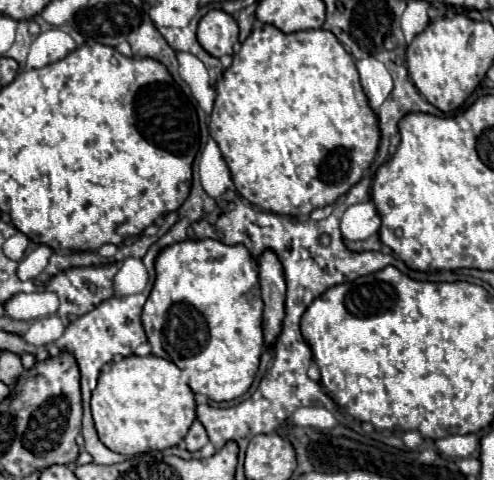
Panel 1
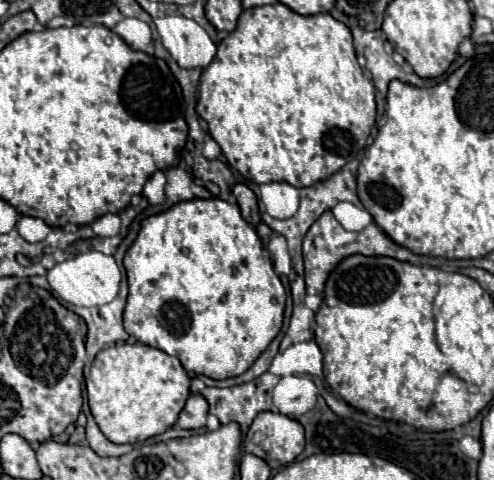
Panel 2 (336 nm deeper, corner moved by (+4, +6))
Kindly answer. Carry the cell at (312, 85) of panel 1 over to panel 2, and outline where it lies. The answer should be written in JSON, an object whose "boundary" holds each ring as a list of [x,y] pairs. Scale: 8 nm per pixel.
{"boundary":[[[273,3],[273,5],[261,5],[261,7],[251,7],[243,9],[239,15],[237,29],[227,35],[217,45],[217,55],[211,61],[209,67],[203,69],[201,79],[199,79],[199,101],[197,101],[197,113],[201,119],[207,121],[207,131],[209,135],[219,143],[223,157],[227,159],[229,167],[235,167],[247,181],[253,183],[271,183],[271,181],[287,181],[295,187],[309,187],[315,185],[317,181],[337,173],[343,169],[351,159],[359,157],[369,141],[371,127],[375,125],[375,87],[372,81],[365,77],[363,69],[357,63],[353,43],[351,43],[351,31],[345,23],[337,21],[329,13],[319,13],[319,15],[299,15],[293,9],[289,9],[283,3]]]}

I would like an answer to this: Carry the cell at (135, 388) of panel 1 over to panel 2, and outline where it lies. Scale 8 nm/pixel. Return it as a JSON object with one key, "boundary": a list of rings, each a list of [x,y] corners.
{"boundary":[[[119,343],[101,349],[87,377],[89,407],[109,441],[139,443],[165,433],[177,421],[189,397],[189,375],[175,357],[141,343]]]}

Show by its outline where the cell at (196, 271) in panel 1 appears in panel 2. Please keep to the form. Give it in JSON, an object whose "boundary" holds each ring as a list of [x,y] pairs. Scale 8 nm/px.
{"boundary":[[[189,199],[175,203],[167,211],[141,221],[141,229],[127,249],[123,265],[127,269],[129,297],[123,311],[123,325],[139,343],[177,357],[187,373],[227,379],[245,373],[267,349],[283,325],[285,289],[273,271],[273,263],[263,255],[263,241],[241,217],[239,205],[223,199]]]}

